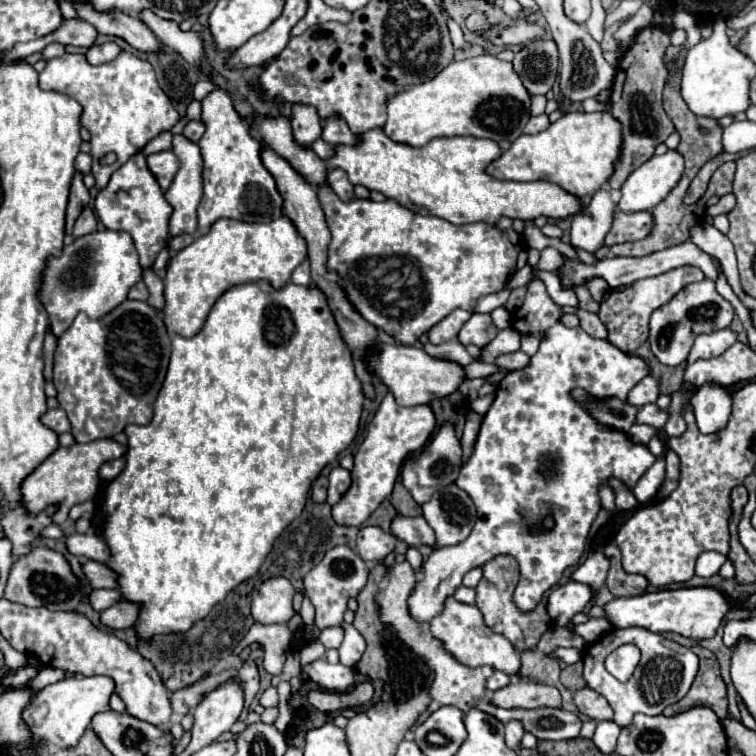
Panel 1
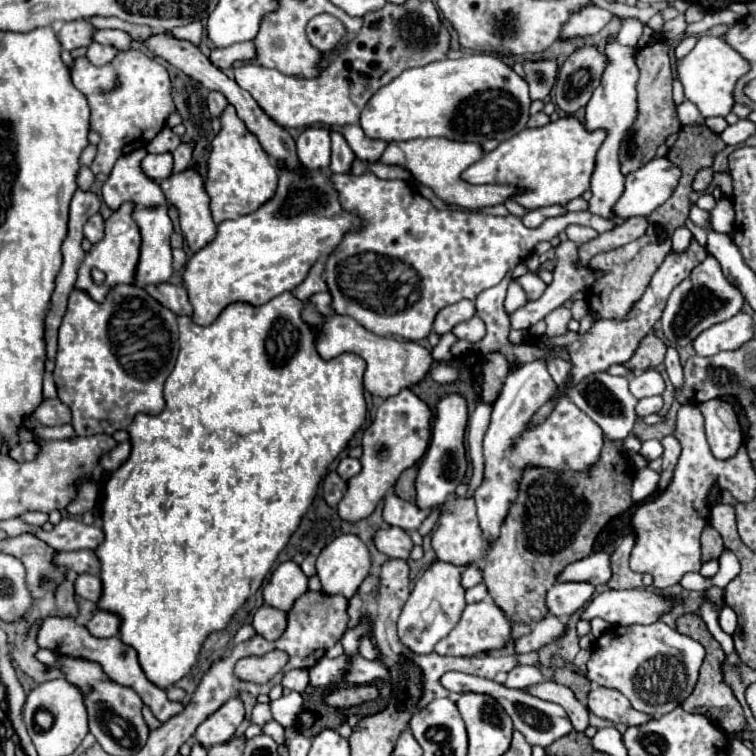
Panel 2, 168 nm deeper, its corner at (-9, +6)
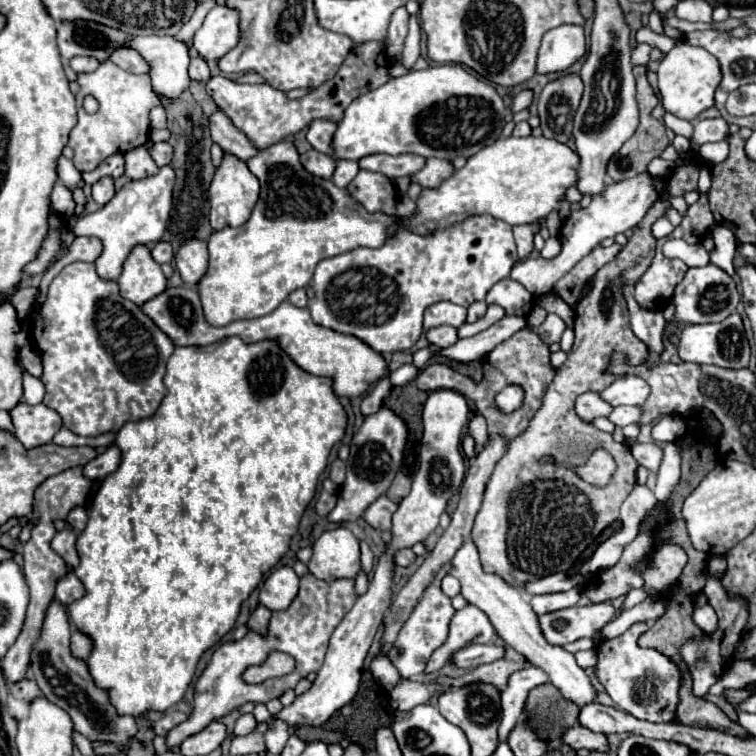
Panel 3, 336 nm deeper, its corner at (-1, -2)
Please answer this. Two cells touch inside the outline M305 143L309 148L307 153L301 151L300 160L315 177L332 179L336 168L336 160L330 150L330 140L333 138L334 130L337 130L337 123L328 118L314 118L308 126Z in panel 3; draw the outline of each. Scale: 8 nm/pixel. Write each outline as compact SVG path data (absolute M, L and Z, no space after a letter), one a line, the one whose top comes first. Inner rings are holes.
M314 118L313 121L310 121L308 130L305 143L311 143L308 144L309 147L316 151L334 156L330 150L330 140L333 138L334 130L337 130L337 123L328 118Z
M311 147L307 149L307 153L303 150L300 154L301 163L305 166L305 169L312 175L315 175L315 177L331 180L336 168L334 156L326 155Z

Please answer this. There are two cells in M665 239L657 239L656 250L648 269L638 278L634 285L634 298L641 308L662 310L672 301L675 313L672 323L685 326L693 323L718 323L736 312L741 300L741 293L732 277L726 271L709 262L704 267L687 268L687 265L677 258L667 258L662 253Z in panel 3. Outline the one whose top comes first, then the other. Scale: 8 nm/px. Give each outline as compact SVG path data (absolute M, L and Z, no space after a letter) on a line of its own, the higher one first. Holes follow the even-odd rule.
M657 239L656 250L648 269L634 285L634 298L641 308L659 311L668 305L677 284L684 279L688 268L677 258L667 258L662 253L665 239Z
M709 262L704 267L688 268L684 279L677 284L677 288L672 295L672 303L675 305L675 313L672 323L677 326L685 326L689 322L693 323L718 323L726 317L736 312L738 303L741 300L741 293L738 292L737 285L726 271L712 265Z

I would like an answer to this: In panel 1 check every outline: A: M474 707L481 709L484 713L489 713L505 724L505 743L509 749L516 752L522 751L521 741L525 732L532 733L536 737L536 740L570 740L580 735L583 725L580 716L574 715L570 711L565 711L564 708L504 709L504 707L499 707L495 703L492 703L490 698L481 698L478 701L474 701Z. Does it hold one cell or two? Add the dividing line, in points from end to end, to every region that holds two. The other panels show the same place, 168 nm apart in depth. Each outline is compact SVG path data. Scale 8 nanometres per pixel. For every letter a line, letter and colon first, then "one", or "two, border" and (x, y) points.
A: two, border (504, 723), (510, 719), (515, 719), (522, 725), (524, 732)

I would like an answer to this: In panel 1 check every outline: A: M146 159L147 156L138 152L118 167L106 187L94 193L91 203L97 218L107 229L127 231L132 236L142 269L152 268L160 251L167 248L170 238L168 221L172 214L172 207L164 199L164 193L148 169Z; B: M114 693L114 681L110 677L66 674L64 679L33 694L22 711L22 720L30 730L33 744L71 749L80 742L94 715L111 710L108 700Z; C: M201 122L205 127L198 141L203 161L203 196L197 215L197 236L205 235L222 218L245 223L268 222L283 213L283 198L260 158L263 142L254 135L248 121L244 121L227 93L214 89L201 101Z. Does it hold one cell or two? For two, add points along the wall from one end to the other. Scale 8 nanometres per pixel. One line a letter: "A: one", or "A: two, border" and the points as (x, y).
A: one
B: one
C: one

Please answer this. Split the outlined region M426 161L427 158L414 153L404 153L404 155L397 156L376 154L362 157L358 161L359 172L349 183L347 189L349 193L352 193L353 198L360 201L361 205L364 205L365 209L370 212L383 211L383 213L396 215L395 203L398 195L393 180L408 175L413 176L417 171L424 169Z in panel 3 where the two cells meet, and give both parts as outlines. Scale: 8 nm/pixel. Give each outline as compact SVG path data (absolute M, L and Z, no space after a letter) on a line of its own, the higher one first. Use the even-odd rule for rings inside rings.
M414 153L397 156L376 154L362 157L358 164L360 169L381 173L393 181L400 177L413 176L417 171L424 169L426 161L427 158Z
M366 169L359 172L347 186L356 201L360 201L370 212L383 211L383 213L396 215L395 203L397 191L392 180L381 173Z

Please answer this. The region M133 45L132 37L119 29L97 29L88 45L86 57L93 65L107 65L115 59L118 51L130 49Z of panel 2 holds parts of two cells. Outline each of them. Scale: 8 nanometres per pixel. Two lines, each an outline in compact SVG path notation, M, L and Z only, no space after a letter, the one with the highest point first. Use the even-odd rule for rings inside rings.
M97 29L92 36L92 42L101 43L101 45L111 45L118 51L130 49L133 45L132 37L120 31L119 29Z
M91 42L88 45L86 57L93 65L102 66L107 65L115 59L118 50L111 45L101 45L101 43Z

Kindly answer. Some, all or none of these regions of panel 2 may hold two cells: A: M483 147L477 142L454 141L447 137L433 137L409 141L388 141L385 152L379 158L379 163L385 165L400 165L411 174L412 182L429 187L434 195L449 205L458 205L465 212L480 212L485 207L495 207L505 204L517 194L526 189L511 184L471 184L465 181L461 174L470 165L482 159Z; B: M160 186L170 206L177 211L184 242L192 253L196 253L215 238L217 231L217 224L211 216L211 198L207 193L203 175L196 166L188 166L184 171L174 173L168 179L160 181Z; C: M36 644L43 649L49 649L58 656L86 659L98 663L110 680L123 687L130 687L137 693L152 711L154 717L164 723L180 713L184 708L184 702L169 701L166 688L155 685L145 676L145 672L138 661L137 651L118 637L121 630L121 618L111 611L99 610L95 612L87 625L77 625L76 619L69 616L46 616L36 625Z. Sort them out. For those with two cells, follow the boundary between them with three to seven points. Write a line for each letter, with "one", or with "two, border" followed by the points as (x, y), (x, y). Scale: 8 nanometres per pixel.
A: one
B: one
C: two, border (86, 625), (86, 628), (95, 636), (117, 636)

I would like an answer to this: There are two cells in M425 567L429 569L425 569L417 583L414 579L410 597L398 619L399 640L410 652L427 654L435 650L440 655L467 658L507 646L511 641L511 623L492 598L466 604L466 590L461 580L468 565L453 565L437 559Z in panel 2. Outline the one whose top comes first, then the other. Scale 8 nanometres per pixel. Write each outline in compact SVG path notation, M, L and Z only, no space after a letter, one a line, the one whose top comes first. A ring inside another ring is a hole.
M437 559L425 567L429 569L425 569L417 583L414 579L410 597L398 619L399 640L415 654L433 652L438 641L449 635L457 625L466 606L466 590L461 585L461 580L468 565L453 565Z
M488 597L478 603L466 604L461 618L449 635L441 638L435 645L435 652L440 655L456 657L475 657L486 655L487 651L501 649L511 641L511 623L503 611Z

